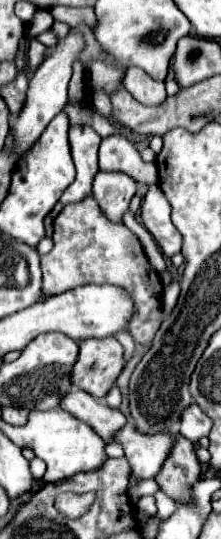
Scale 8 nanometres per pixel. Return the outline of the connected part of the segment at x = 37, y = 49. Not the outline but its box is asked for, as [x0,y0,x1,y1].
[27,39,45,71]

